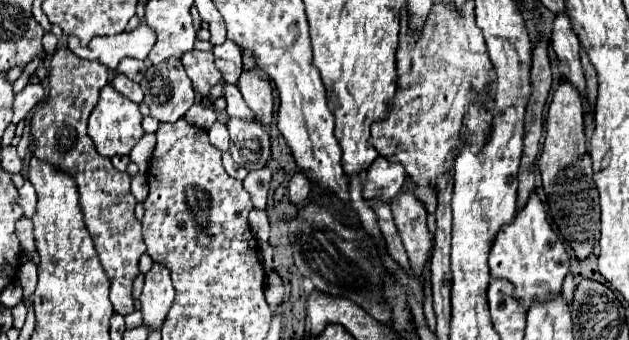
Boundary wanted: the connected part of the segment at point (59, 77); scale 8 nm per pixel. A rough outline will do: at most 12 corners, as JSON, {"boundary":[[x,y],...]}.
{"boundary":[[58,48],[30,156],[70,174],[110,280],[134,312],[146,252],[128,172],[86,134],[108,68]]}

